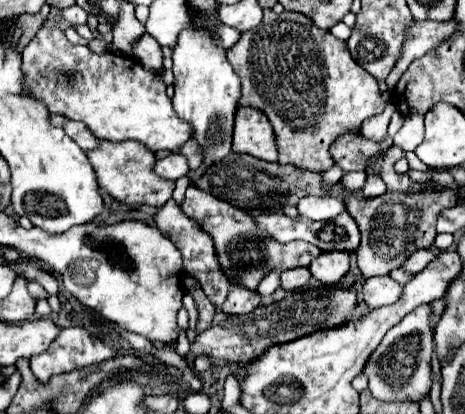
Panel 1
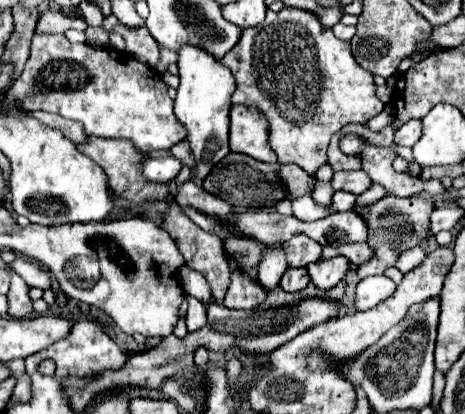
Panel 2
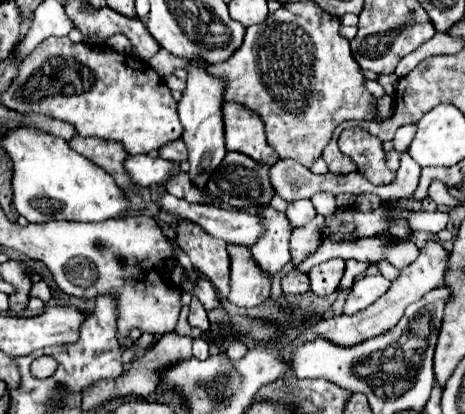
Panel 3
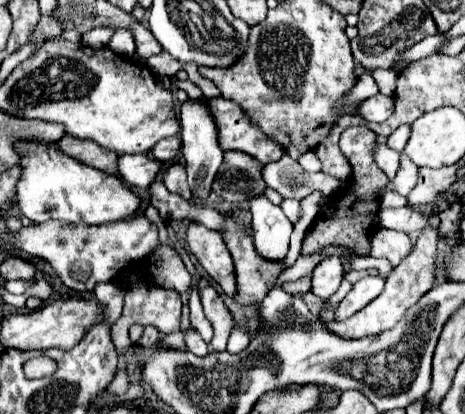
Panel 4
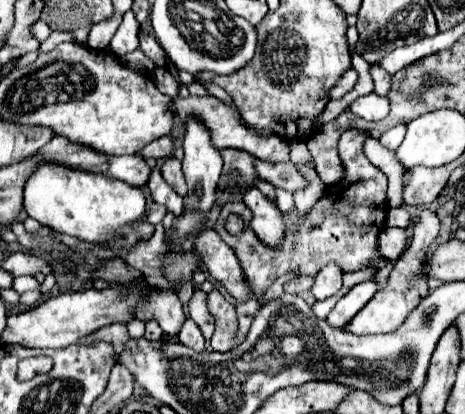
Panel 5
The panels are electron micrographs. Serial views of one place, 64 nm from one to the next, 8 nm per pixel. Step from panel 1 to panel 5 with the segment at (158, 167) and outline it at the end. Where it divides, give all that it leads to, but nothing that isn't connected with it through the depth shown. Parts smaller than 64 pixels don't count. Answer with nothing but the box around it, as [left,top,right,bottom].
[104,154,150,186]

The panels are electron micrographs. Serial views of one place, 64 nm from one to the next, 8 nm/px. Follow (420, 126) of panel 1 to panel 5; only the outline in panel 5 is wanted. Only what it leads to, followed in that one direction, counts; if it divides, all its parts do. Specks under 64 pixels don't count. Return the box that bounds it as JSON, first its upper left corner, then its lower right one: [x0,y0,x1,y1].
[380,126,406,150]

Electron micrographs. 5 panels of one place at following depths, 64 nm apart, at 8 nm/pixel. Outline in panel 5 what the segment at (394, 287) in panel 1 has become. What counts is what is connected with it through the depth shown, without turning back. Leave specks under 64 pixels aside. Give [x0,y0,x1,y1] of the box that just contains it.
[328,280,378,328]

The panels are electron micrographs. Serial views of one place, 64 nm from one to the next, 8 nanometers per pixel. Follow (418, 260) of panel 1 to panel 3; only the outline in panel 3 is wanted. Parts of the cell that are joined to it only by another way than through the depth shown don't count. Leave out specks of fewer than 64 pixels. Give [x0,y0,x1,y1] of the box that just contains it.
[296,234,420,274]

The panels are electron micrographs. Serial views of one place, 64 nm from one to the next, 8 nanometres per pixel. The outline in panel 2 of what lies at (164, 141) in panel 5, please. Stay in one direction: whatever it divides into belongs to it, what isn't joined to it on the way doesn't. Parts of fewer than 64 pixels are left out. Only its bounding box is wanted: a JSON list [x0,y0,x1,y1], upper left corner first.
[168,140,194,168]

